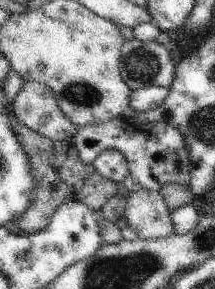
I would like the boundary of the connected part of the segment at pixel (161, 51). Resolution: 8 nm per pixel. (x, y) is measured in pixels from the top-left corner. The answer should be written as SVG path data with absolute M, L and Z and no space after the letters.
M156 40L124 43L120 55L120 78L131 88L145 86L170 88L175 78L177 63L166 47Z

